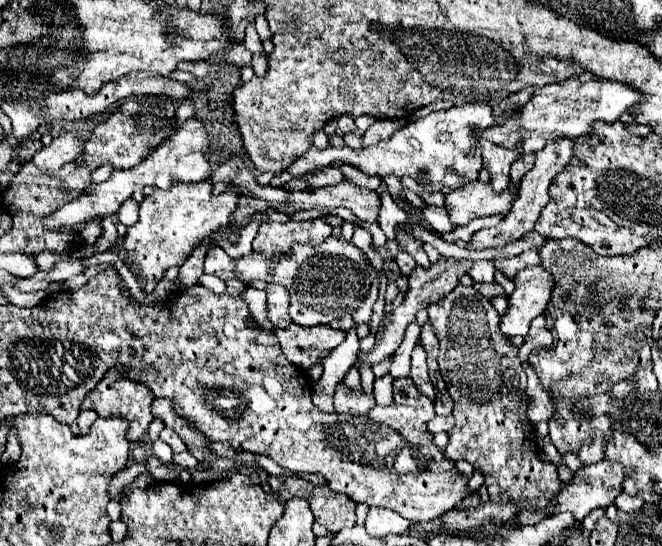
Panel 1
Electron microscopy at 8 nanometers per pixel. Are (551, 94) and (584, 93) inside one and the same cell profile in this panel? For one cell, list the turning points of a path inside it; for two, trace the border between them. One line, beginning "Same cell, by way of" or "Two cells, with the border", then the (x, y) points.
Same cell, by way of (567, 92)

